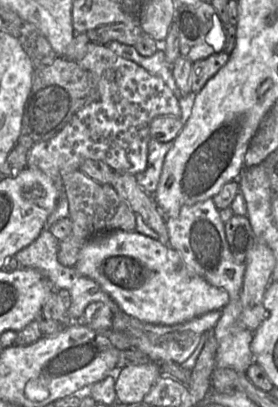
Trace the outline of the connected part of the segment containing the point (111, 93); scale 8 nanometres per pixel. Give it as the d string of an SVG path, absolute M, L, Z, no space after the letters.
M90 41L90 43L88 44L86 54L77 63L81 68L90 71L96 76L98 83L99 99L89 103L88 105L80 109L78 112L76 112L69 120L69 122L55 136L53 136L49 140L35 144L28 152L27 166L38 168L48 176L52 177L53 179L59 180L60 187L61 187L61 175L66 175L67 173L70 173L72 171L80 170L81 164L83 163L83 161L87 159L101 160L105 162L107 165L109 165L110 168L113 169L116 173L119 174L132 174L135 176L136 174L143 172L147 166L148 143L151 139L150 124L154 118L161 115L171 115L174 117L181 118L182 109L179 100L176 98L171 89L165 84L165 82L160 77L149 73L143 67L139 66L135 62L118 56L107 45L96 44Z

